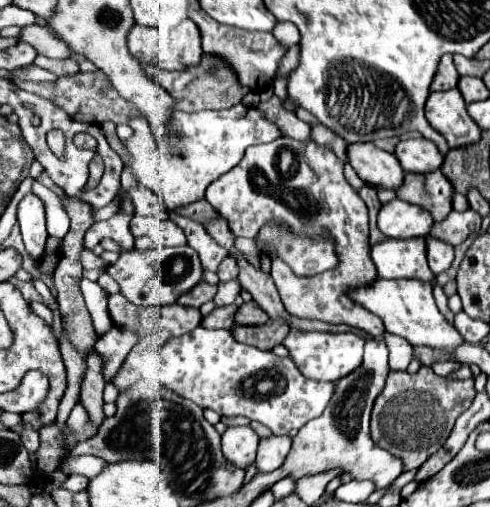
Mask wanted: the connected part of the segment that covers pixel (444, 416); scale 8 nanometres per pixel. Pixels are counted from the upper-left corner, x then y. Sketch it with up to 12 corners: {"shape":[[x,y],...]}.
{"shape":[[391,371],[371,439],[405,471],[445,443],[473,379]]}

